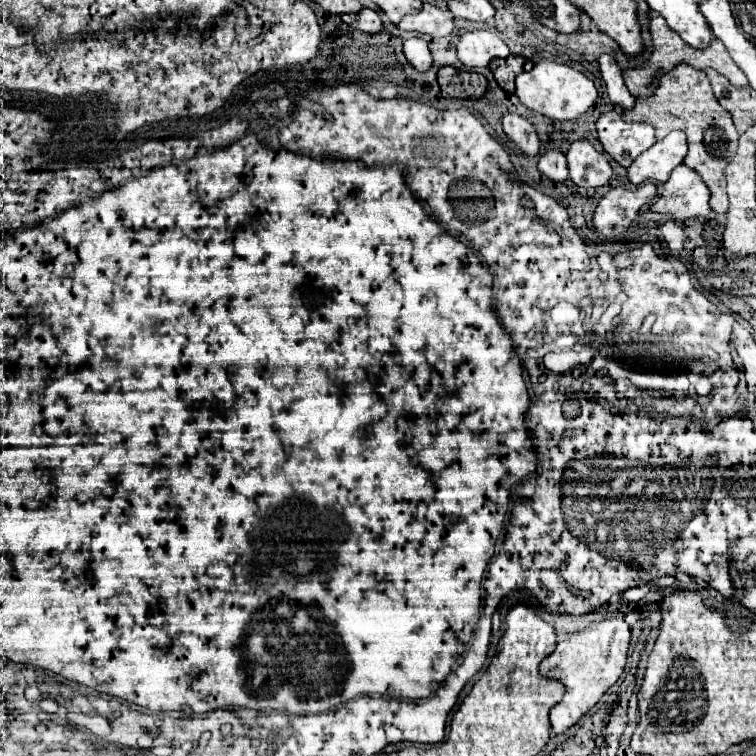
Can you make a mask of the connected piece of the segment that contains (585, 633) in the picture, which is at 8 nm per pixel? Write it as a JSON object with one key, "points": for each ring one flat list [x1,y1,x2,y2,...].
{"points":[[608,616,604,620,592,622,590,626,566,634,556,650,546,656,540,664,540,672,546,678,556,678,566,686,564,698,550,710,552,730,556,734,566,732,576,724,600,698,602,694,622,676,626,666,626,652,630,644,630,626,622,616]]}

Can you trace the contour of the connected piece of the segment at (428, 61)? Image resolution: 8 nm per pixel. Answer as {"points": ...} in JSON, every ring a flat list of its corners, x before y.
{"points":[[410,36,404,40,404,54,408,58,408,62,418,70,418,72,426,72,432,66,432,56,428,50,428,44,424,38,420,36]]}

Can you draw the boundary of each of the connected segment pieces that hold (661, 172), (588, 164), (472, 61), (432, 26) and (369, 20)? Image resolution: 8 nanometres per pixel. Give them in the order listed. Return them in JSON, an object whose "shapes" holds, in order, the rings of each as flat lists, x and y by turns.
{"shapes":[[[674,130,630,164,628,178,632,184,642,184,646,180,666,182,670,178,670,172,684,160,684,156,686,134,682,130]],[[586,140,572,142,566,152,566,160,568,160,568,170,570,170,570,180,576,186,598,188,598,186,608,184,608,180,612,176,608,158,604,154,600,154]],[[474,30,460,38,458,58,464,66,488,66,492,58,508,58,508,46,492,30]],[[424,4,418,14,404,16,404,20,398,24,398,28,440,38,440,36,448,36,452,32,452,20,438,6]],[[362,8,362,14,354,14,352,16,352,26,354,28,360,28,360,30,364,30,368,34,376,34,376,32,382,32,384,30,382,20,370,8]]]}

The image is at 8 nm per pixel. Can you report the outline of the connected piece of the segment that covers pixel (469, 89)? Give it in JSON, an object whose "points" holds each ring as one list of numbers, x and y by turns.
{"points":[[442,66,438,70,438,84,444,98,482,98,486,94,486,78,476,72]]}

